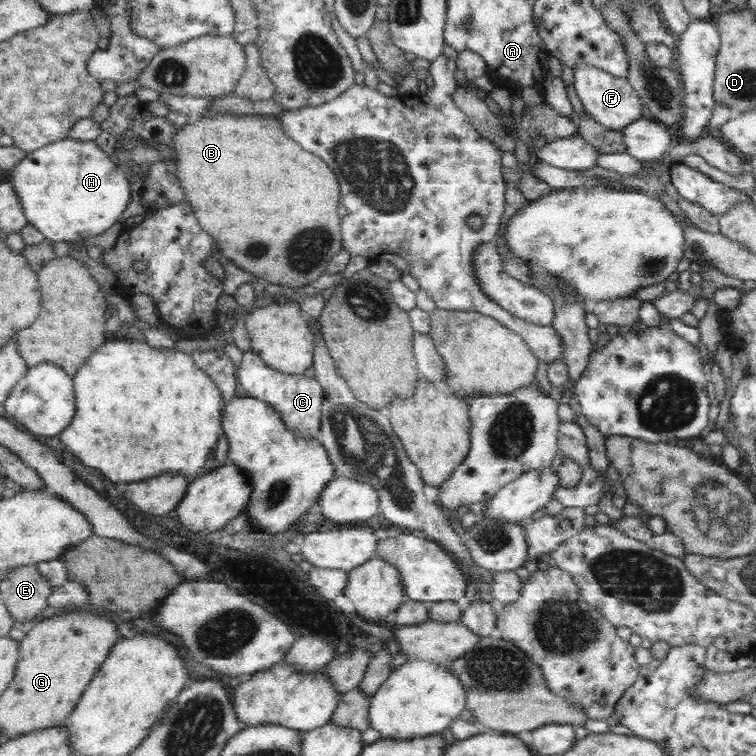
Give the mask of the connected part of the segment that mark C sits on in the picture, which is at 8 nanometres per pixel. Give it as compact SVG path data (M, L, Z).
M252 350L243 353L242 361L238 367L240 385L246 391L247 397L253 397L268 402L280 411L281 418L289 430L297 436L317 437L320 433L323 418L323 406L327 394L316 377L305 377L303 374L285 374L275 370Z

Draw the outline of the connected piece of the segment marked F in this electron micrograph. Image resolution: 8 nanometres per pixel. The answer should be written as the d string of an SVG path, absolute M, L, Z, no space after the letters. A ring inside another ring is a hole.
M583 65L573 69L572 87L581 101L583 111L599 125L609 130L621 131L629 123L645 114L637 93L627 83L626 78L616 78L593 66Z

